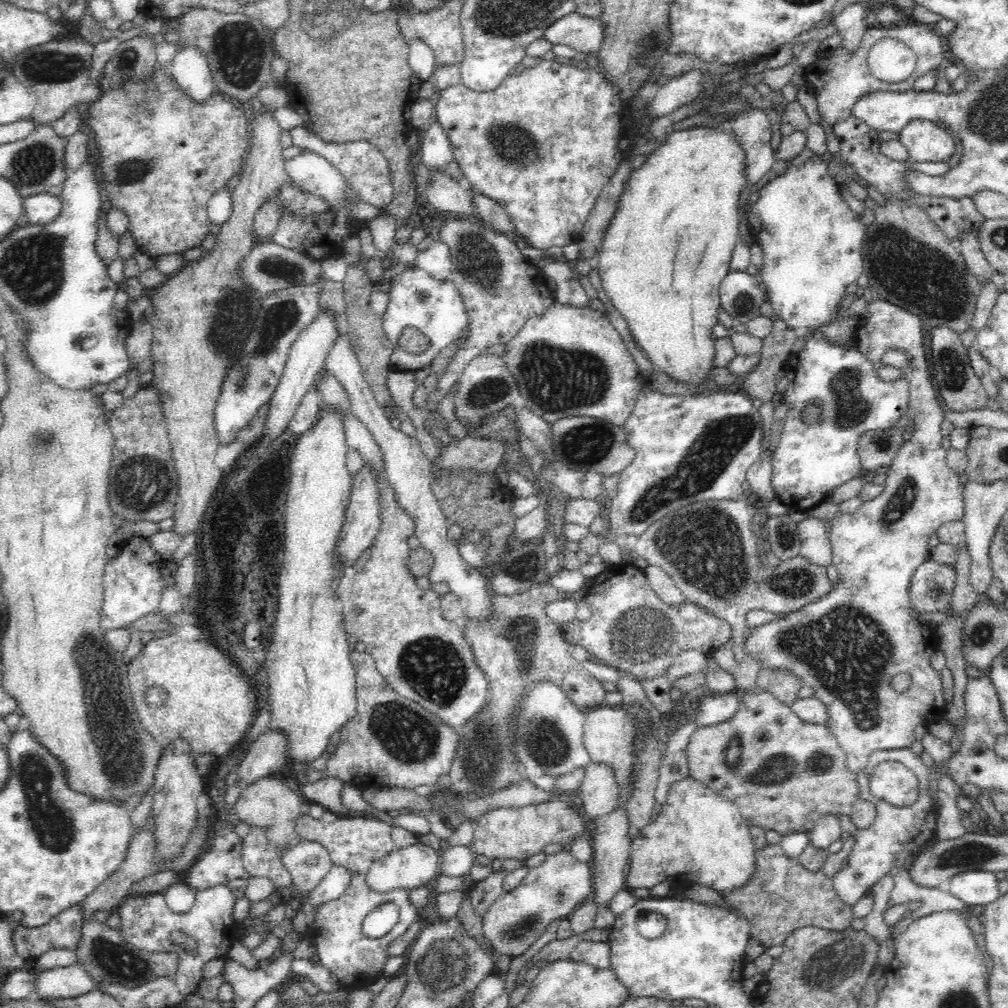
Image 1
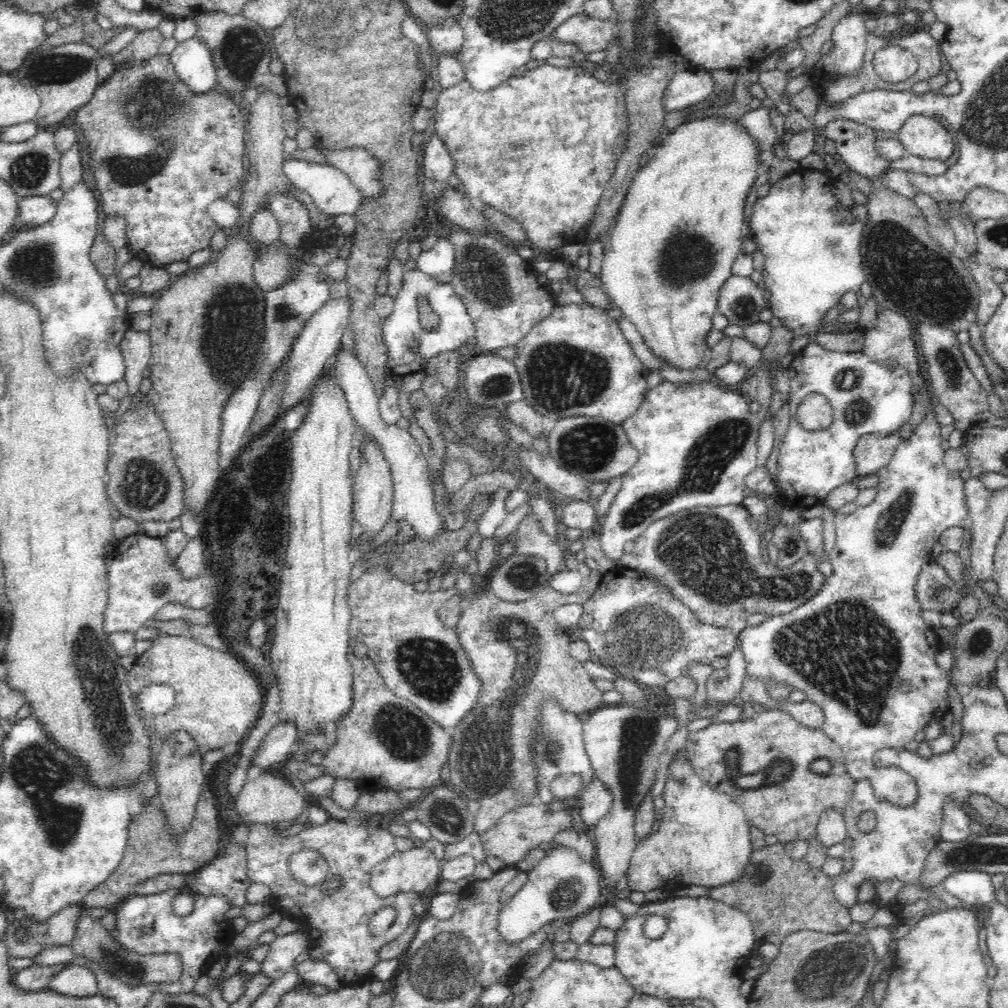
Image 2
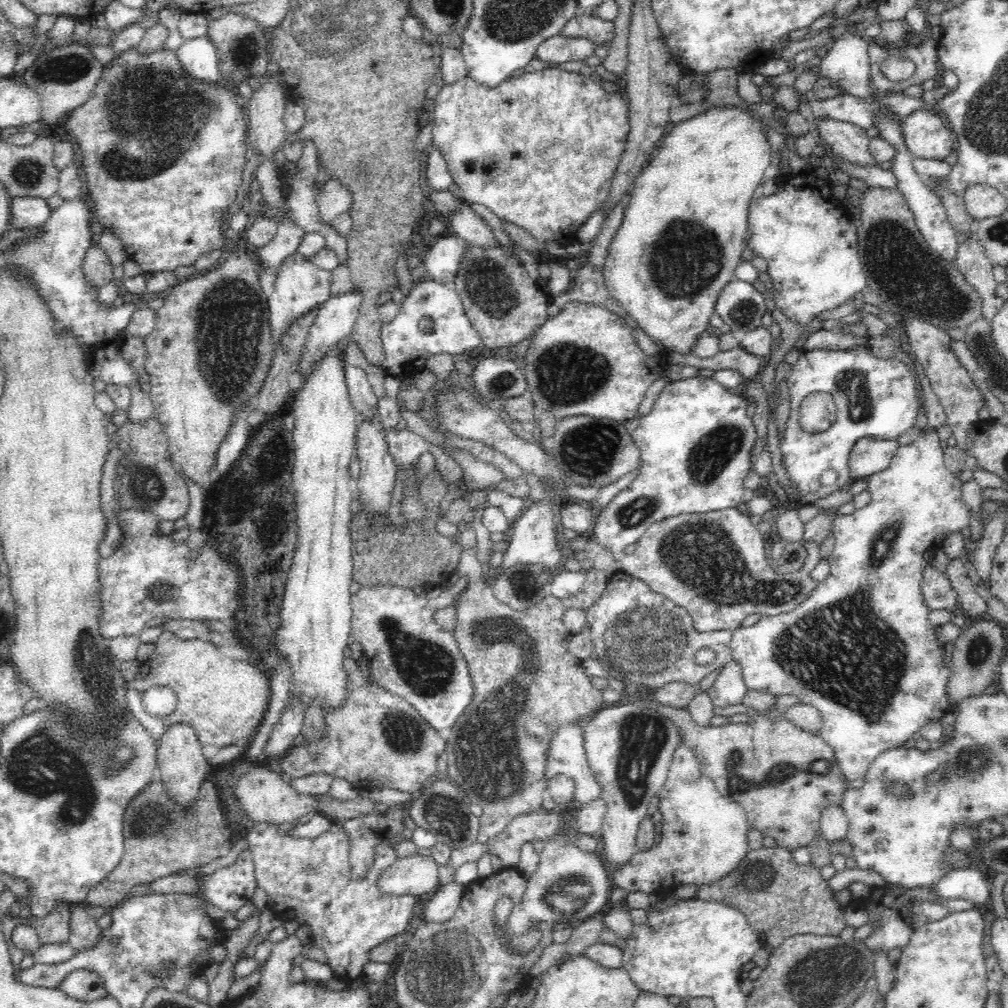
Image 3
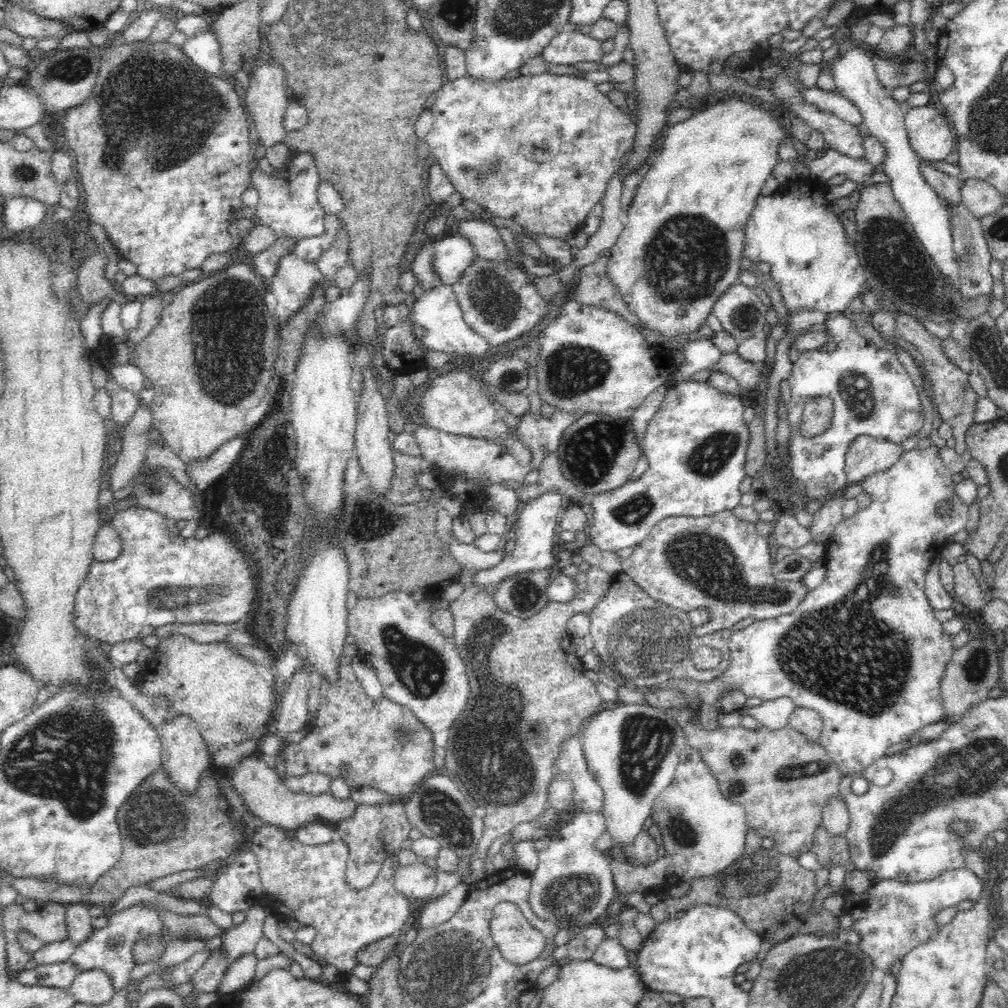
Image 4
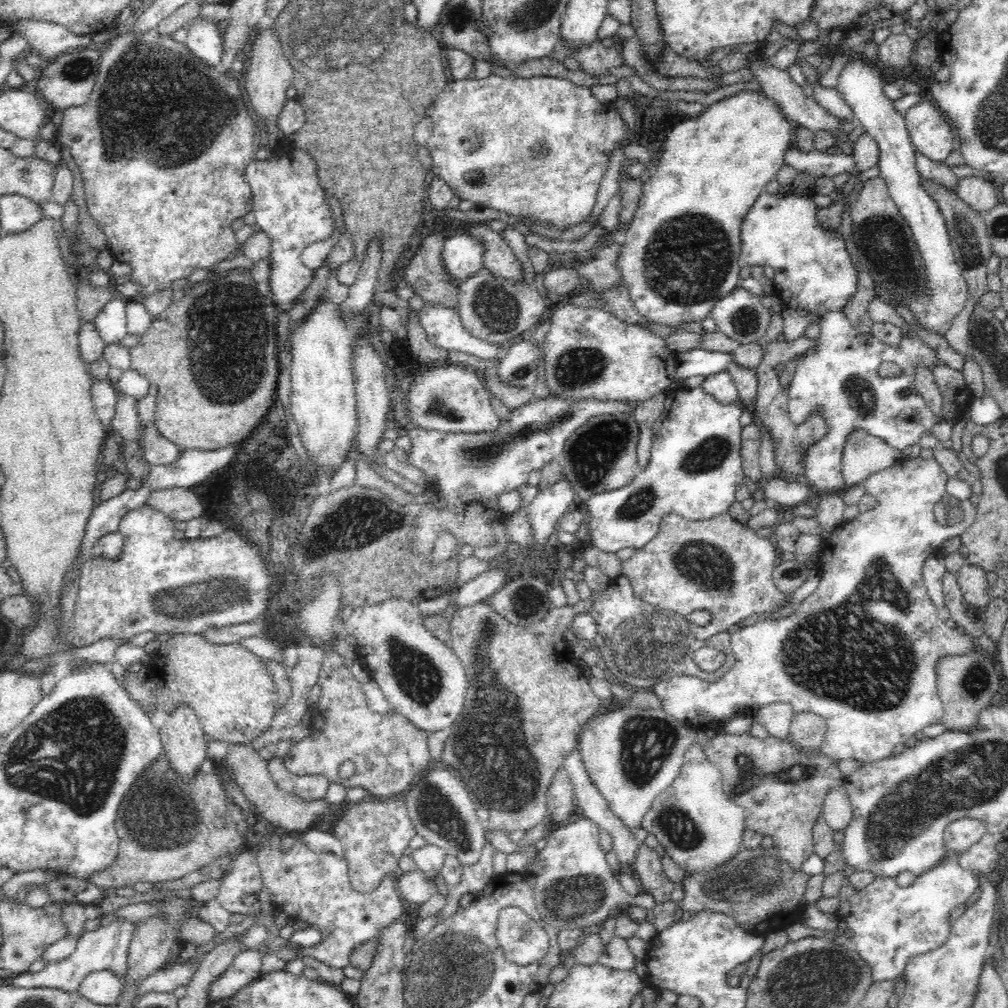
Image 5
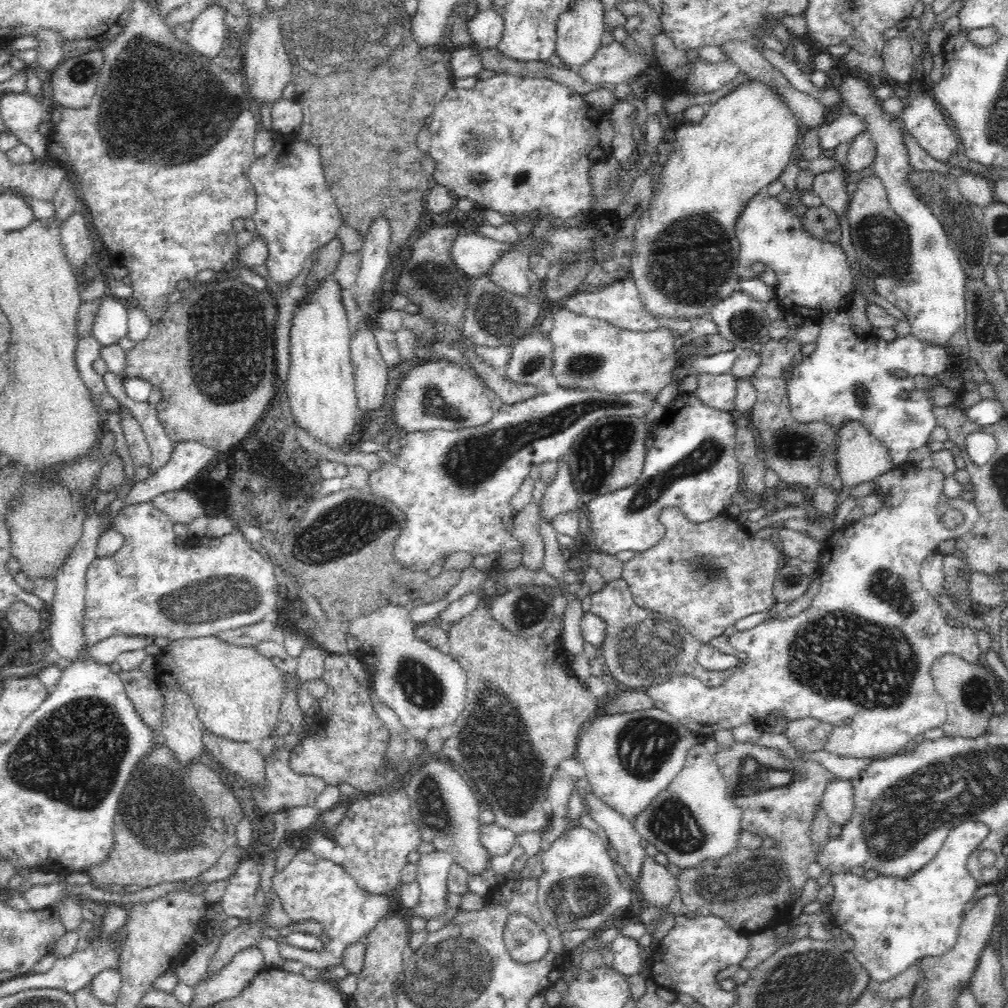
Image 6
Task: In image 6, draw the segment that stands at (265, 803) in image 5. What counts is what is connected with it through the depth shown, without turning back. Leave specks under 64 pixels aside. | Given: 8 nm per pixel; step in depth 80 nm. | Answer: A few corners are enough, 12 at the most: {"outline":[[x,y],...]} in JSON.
{"outline":[[203,730],[209,758],[265,787],[265,760],[256,743],[232,742]]}

